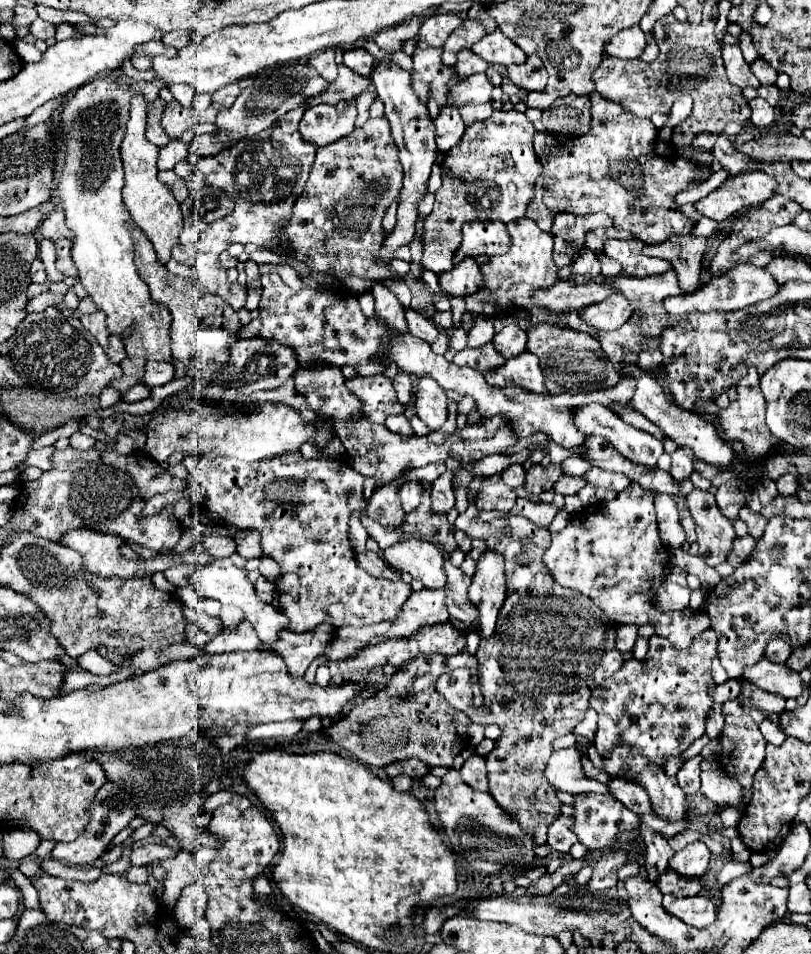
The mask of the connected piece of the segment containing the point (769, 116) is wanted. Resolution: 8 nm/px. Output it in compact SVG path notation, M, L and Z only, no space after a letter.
M757 97L749 101L750 108L752 110L751 123L758 129L766 129L770 127L776 117L774 117L774 107L770 107L766 100L761 97Z

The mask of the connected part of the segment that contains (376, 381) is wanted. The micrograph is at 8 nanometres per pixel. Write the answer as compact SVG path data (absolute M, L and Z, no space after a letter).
M383 375L351 378L346 385L362 401L362 411L374 421L384 421L392 413L402 413L404 405L398 401L390 379Z

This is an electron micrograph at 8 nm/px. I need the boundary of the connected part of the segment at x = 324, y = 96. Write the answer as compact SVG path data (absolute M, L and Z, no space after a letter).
M340 63L338 65L338 77L332 83L328 83L328 87L322 93L306 99L306 103L310 103L310 105L318 105L318 103L336 105L340 101L348 101L352 97L358 97L368 85L370 85L368 79L354 75L354 71L350 71L346 65Z

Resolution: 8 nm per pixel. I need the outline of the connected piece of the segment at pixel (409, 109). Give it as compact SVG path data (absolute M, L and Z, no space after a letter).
M378 63L372 71L372 83L378 91L380 101L386 107L386 117L390 121L392 139L398 147L398 159L404 167L404 187L400 189L400 199L398 199L398 221L394 229L388 233L384 245L380 247L380 253L376 255L378 261L390 265L390 261L394 259L394 251L402 245L408 245L414 237L414 225L418 219L418 203L428 193L428 179L430 179L430 171L432 171L438 149L434 143L434 123L428 119L426 105L418 103L418 95L414 95L410 87L410 73L396 65Z

